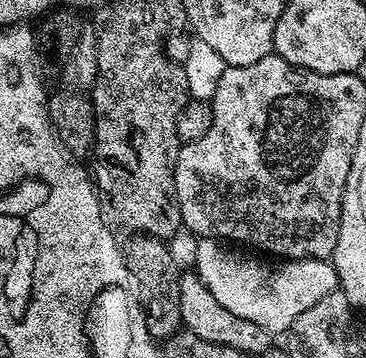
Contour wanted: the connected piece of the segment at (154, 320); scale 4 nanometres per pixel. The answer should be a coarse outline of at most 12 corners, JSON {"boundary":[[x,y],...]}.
{"boundary":[[133,236],[124,254],[153,340],[179,332],[180,270],[167,242]]}

